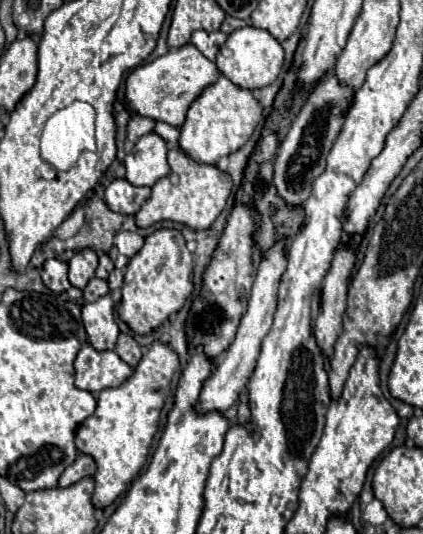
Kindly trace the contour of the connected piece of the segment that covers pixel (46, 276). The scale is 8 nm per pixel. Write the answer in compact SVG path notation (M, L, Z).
M49 258L43 264L43 272L41 272L41 280L43 284L53 290L53 292L65 292L71 288L69 278L67 278L67 262L57 260L57 258Z

